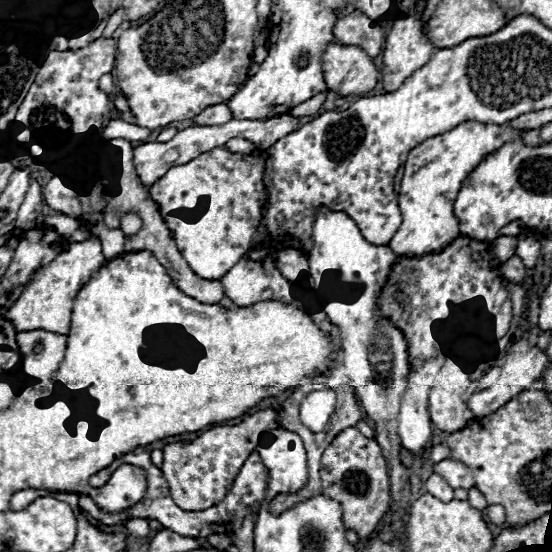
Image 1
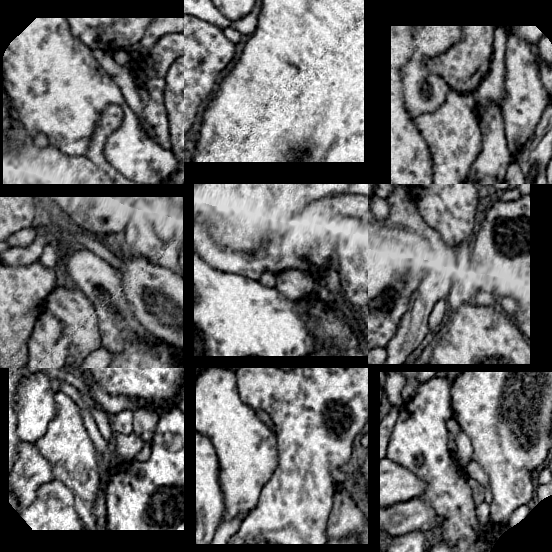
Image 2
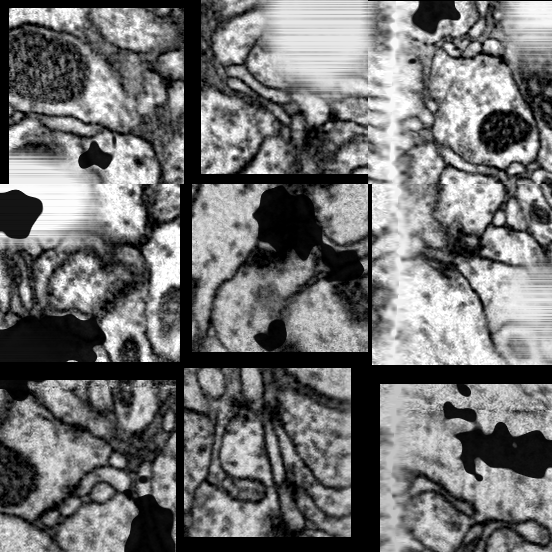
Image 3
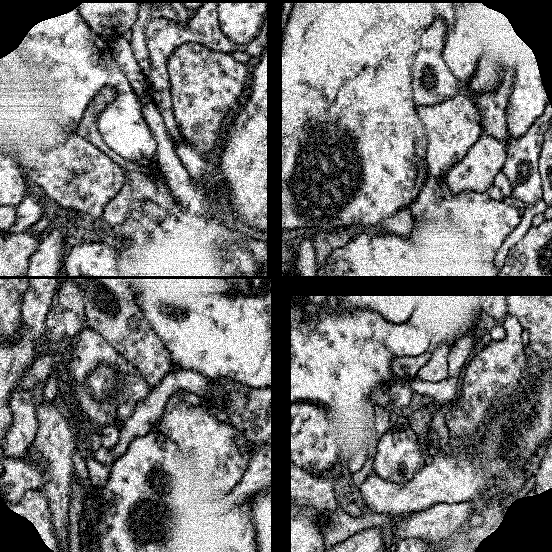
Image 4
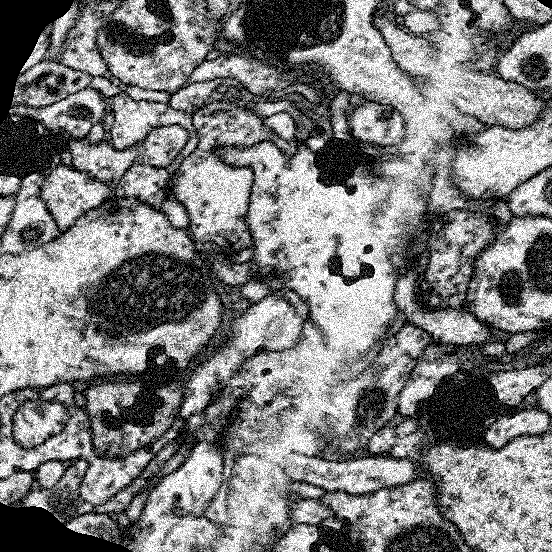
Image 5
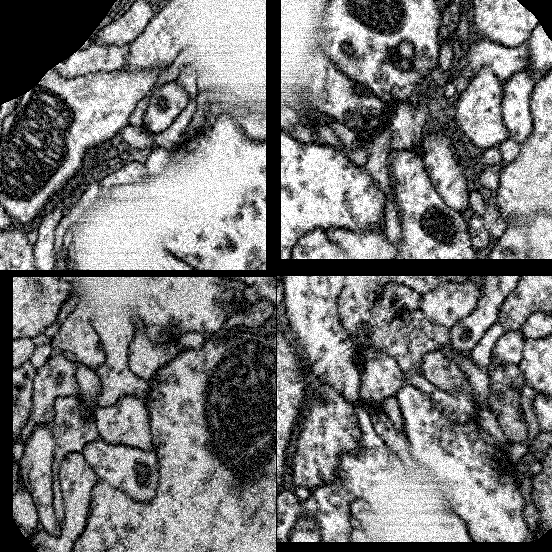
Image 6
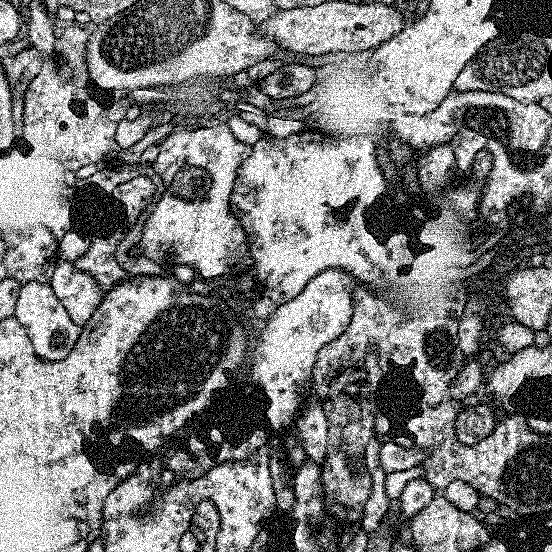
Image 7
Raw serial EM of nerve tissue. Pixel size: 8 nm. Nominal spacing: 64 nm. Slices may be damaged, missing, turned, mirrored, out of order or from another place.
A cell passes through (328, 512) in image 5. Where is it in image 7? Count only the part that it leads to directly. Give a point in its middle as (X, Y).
(417, 494)

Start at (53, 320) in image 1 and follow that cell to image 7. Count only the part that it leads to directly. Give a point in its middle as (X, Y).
(80, 293)

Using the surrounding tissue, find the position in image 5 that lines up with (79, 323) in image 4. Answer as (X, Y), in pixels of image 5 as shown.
(400, 423)

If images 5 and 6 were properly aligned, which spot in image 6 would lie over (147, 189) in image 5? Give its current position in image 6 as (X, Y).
(150, 352)

